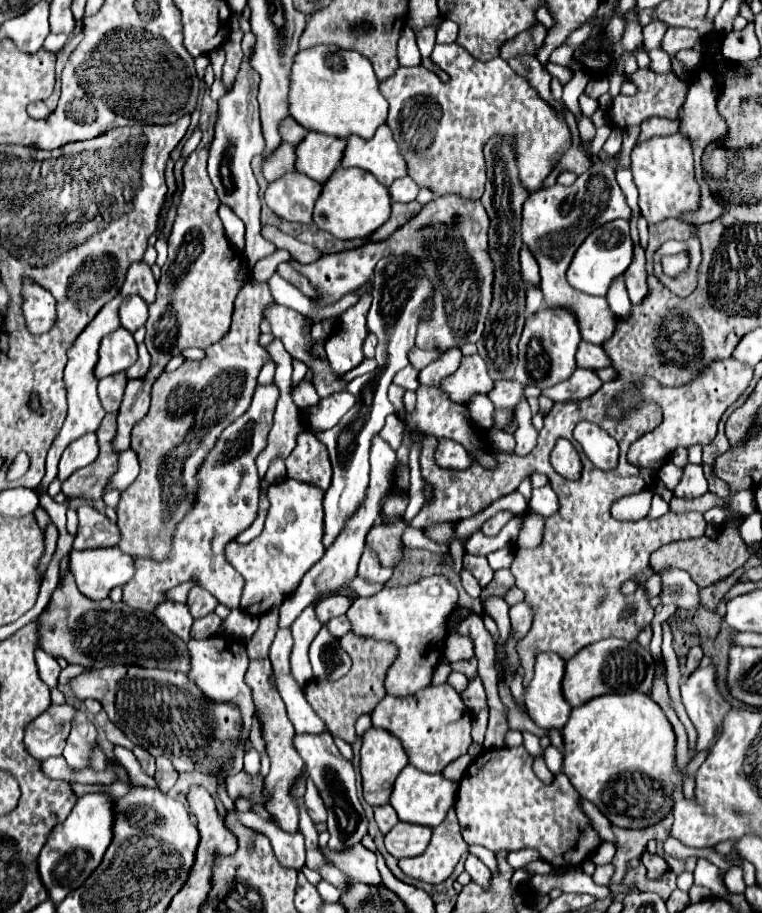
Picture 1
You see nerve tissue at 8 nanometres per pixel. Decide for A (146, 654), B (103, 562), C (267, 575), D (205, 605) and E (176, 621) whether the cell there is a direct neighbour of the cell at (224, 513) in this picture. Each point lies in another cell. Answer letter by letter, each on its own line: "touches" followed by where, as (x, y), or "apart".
A: touches (136, 608)
B: touches (132, 576)
C: touches (234, 569)
D: touches (208, 592)
E: touches (159, 604)

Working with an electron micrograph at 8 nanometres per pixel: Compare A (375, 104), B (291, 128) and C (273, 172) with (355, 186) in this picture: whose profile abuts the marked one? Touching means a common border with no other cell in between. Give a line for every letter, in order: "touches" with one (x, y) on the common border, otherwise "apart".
A: apart
B: apart
C: apart

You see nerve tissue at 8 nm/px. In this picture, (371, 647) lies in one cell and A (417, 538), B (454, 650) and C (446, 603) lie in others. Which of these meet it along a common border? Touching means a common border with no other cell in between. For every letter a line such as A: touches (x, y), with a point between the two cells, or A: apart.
A: apart
B: apart
C: touches (384, 641)

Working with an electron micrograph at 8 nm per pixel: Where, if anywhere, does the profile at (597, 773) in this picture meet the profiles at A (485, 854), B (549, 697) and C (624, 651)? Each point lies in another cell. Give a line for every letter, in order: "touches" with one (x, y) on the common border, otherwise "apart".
A: apart
B: touches (567, 719)
C: touches (612, 693)

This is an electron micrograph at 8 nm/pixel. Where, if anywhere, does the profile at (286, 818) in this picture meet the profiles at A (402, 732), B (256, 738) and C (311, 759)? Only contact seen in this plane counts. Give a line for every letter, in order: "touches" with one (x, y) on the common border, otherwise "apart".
A: apart
B: touches (262, 733)
C: touches (298, 753)

